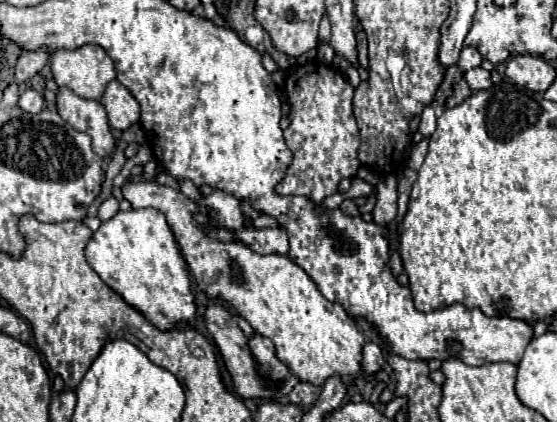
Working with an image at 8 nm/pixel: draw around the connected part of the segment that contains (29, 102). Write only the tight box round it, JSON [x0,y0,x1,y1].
[20,89,44,113]

